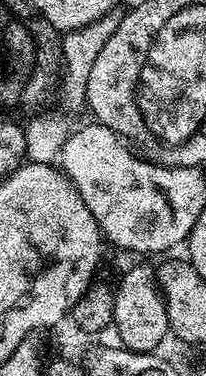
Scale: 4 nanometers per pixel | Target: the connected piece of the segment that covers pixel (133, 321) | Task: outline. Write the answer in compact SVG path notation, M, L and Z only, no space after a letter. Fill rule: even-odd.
M138 261L122 275L122 280L114 287L113 330L118 330L117 342L127 351L154 353L171 334L166 308L166 296L162 294L159 276L149 267L149 262Z

